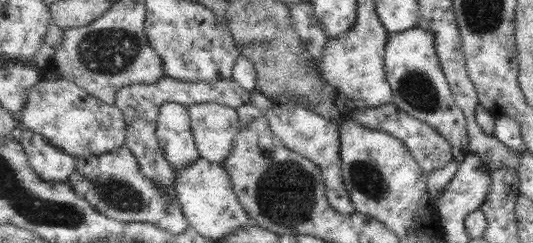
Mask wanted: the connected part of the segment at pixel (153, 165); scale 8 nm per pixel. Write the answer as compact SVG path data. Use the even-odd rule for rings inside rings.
M163 77L157 83L132 83L119 90L115 105L126 117L127 135L124 147L128 147L138 159L143 175L150 177L163 191L177 196L178 172L167 161L157 135L158 115L165 103L181 103L187 107L199 103L219 103L219 105L237 109L243 105L251 105L251 92L234 79L213 83L205 81L191 83L167 77Z

